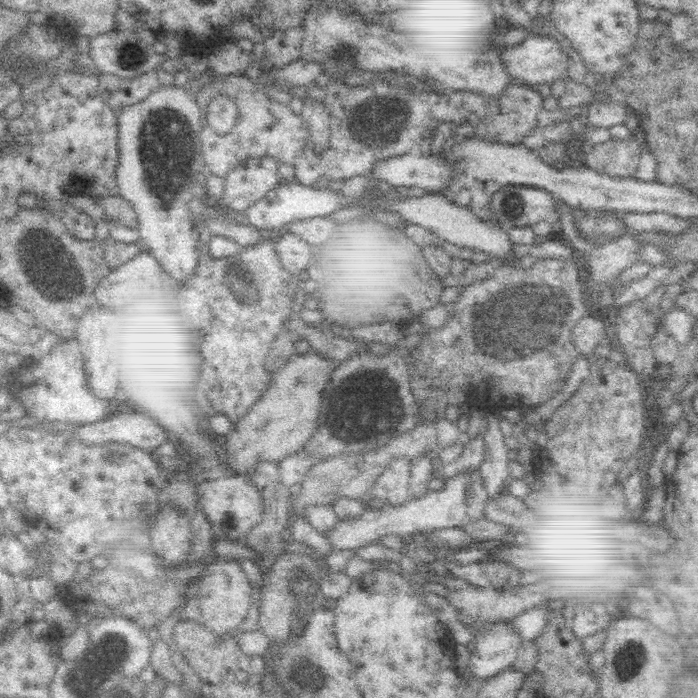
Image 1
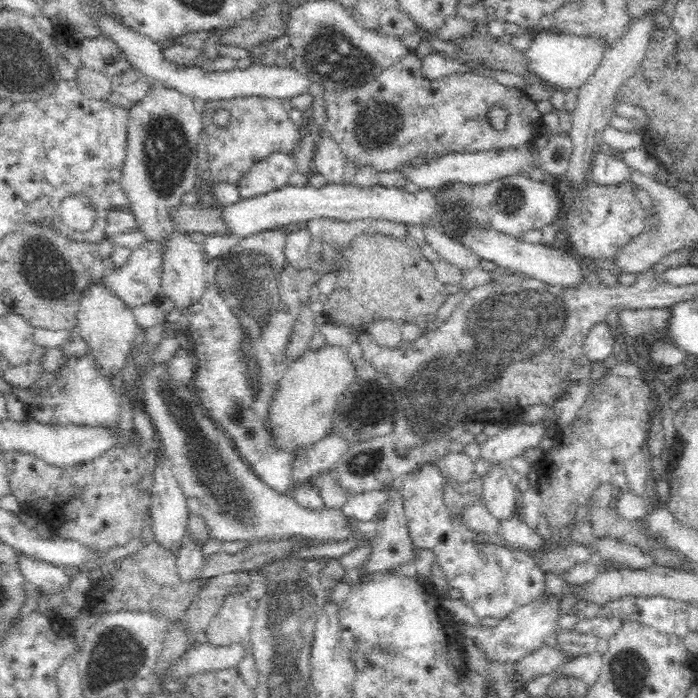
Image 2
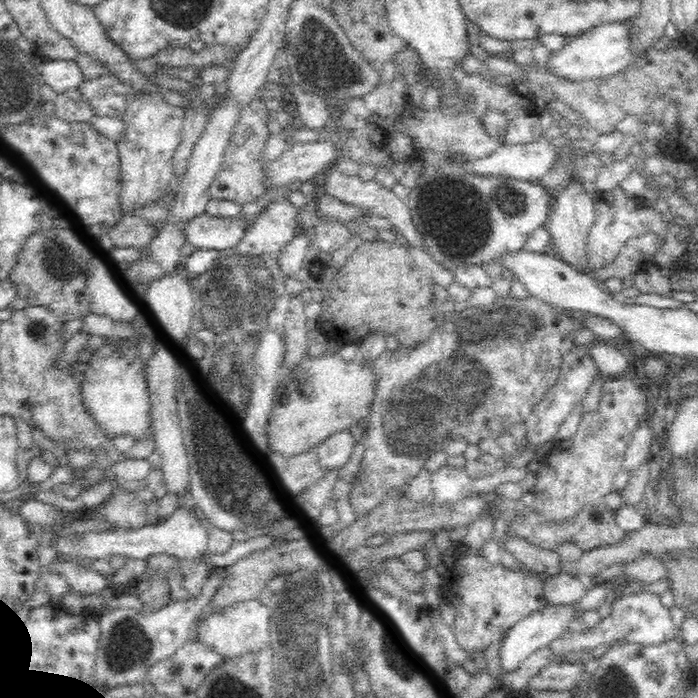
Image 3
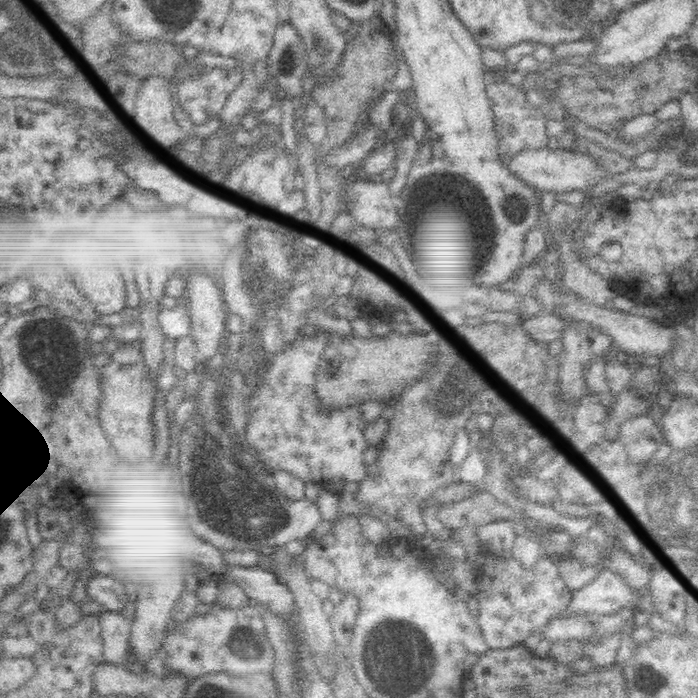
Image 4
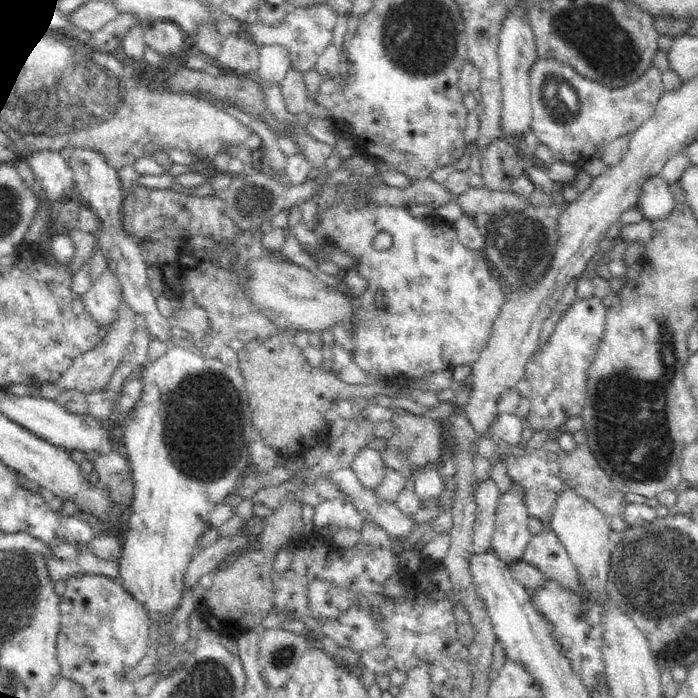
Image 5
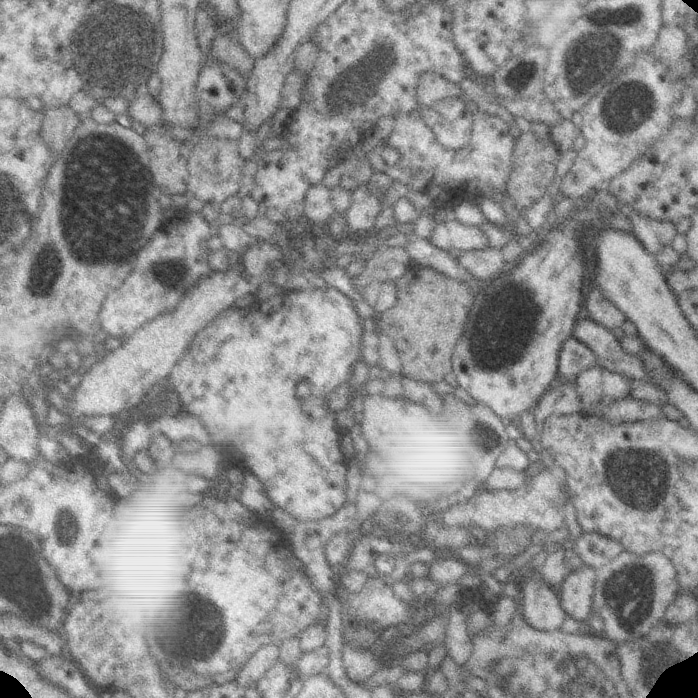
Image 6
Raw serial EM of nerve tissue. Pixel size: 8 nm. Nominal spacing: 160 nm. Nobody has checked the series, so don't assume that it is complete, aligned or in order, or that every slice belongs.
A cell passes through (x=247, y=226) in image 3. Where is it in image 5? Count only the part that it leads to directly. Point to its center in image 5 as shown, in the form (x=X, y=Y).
(x=525, y=636)

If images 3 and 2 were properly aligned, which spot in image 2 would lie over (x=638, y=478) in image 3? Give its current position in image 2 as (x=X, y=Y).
(x=646, y=471)

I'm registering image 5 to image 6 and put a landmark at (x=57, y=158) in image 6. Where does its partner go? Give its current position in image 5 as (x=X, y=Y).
(x=686, y=440)

